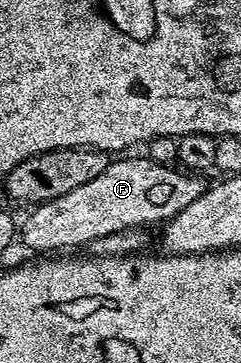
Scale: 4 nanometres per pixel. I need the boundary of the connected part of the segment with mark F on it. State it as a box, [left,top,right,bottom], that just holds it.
[19,155,206,249]

